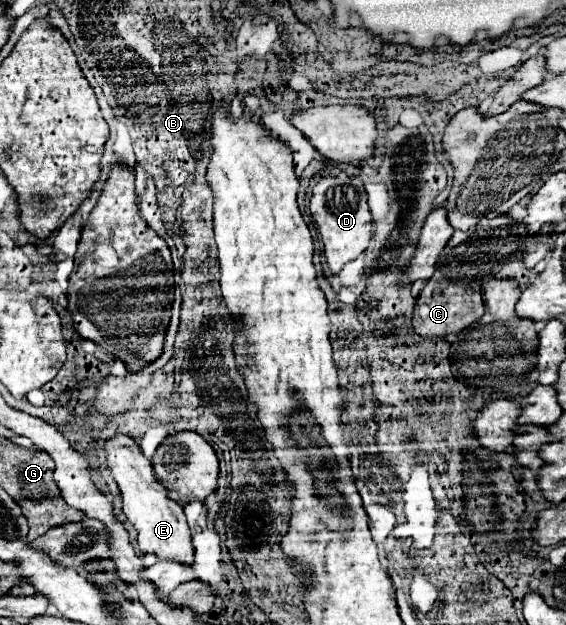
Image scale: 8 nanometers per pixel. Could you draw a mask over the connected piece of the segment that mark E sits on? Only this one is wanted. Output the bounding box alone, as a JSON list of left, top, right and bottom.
[104,433,194,563]

